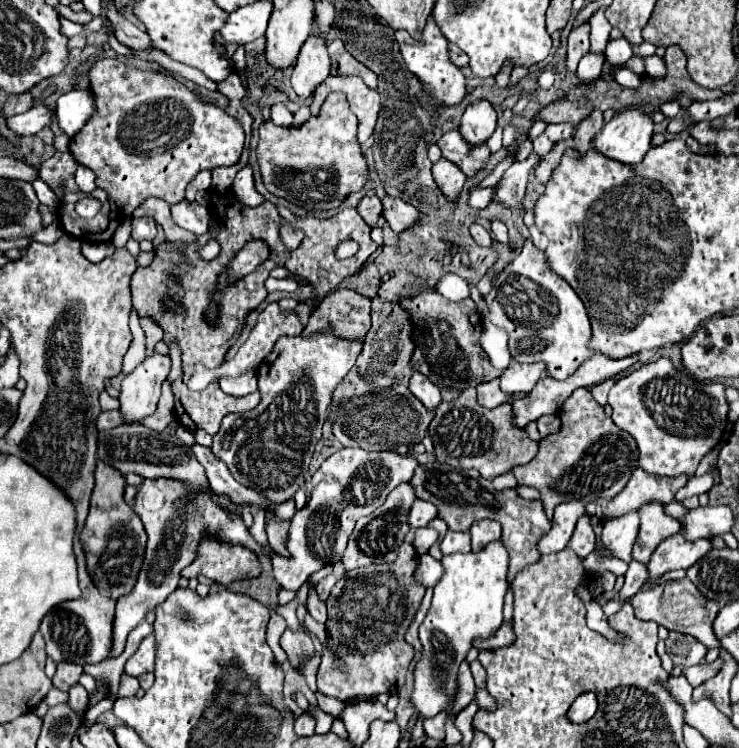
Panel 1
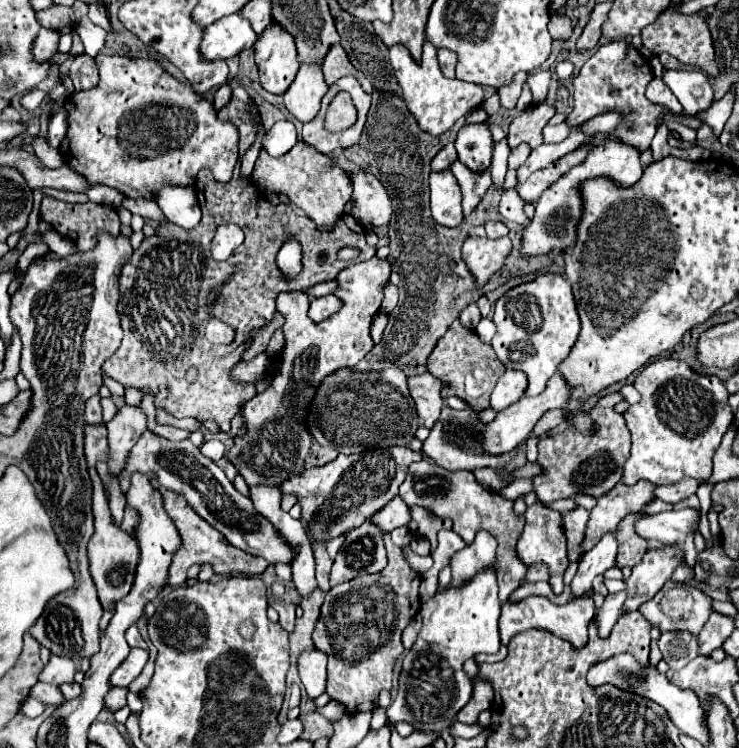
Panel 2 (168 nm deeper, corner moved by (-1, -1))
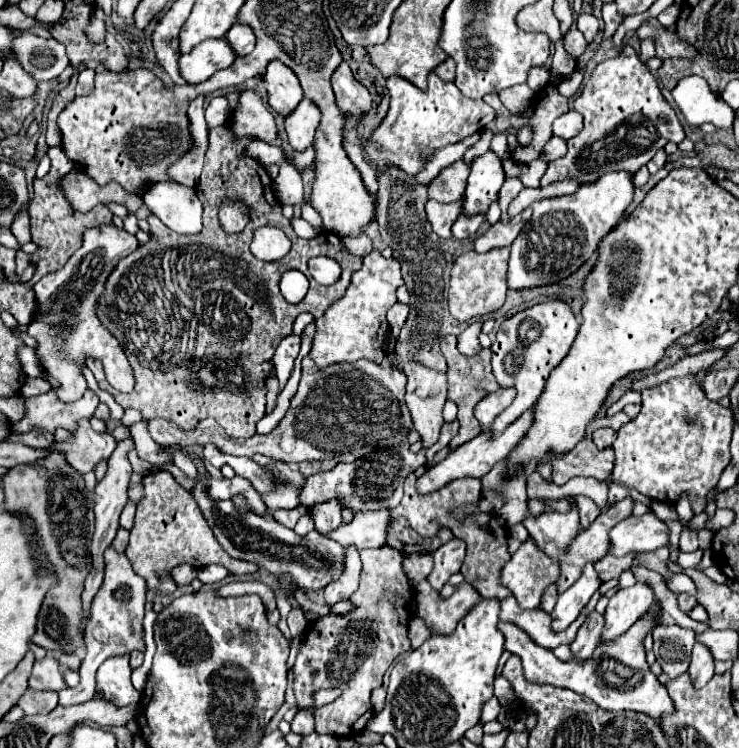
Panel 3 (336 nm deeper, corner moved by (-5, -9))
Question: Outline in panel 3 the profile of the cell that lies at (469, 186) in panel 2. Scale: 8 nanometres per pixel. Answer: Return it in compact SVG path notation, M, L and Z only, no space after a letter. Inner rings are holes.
M461 215L453 225L453 237L455 239L469 239L471 235L475 235L475 231L483 223L483 219L485 219L483 215L481 217L465 217L465 215Z

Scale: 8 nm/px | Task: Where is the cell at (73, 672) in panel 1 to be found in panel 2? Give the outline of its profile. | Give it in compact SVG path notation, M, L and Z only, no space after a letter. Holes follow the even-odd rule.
M51 655L49 663L43 667L41 671L41 677L39 681L43 683L51 683L55 687L63 685L63 683L71 683L73 677L77 673L77 667L75 663L69 659L69 657L57 657L57 655Z

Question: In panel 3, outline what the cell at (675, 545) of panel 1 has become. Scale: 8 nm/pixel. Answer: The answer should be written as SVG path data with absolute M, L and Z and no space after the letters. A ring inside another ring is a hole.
M635 583L633 587L627 589L619 589L615 597L611 597L609 605L607 605L607 613L605 613L605 625L601 631L601 641L609 641L613 637L619 637L621 633L625 633L639 617L643 617L653 605L653 591L647 583Z

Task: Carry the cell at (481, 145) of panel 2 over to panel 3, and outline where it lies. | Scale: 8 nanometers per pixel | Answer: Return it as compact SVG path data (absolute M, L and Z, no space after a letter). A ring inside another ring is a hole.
M487 151L485 155L477 157L471 163L471 175L469 175L461 213L467 217L485 215L491 203L499 199L499 189L503 181L505 181L505 173L499 157L493 151Z

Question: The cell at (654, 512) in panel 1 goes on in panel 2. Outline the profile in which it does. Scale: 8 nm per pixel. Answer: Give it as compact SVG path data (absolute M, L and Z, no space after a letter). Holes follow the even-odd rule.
M631 513L617 527L617 541L621 541L617 567L625 567L625 565L635 567L643 559L647 549L649 549L649 545L647 545L649 541L643 539L643 537L637 537L637 531L635 531L635 523L641 517L643 517L643 513Z

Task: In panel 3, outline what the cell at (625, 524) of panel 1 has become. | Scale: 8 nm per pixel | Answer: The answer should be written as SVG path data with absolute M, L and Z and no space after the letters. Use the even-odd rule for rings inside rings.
M585 565L581 577L577 583L573 583L567 591L559 593L555 609L551 611L551 629L553 631L565 631L581 613L581 609L587 605L591 595L599 589L601 581L593 569L593 565Z

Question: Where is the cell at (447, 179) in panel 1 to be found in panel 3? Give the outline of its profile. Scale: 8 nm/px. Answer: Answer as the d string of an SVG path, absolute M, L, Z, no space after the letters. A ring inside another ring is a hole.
M427 201L425 213L427 213L427 221L431 223L431 229L439 237L449 239L449 237L453 237L451 235L453 221L461 213L461 201L455 201L455 203L449 203L449 205L437 205L437 201Z

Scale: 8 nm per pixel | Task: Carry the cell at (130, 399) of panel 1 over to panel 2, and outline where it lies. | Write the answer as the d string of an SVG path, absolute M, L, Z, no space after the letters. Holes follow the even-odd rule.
M125 403L117 411L117 415L105 425L109 429L109 449L111 449L107 465L113 475L121 475L131 447L147 429L147 415L141 411L139 405L131 407Z

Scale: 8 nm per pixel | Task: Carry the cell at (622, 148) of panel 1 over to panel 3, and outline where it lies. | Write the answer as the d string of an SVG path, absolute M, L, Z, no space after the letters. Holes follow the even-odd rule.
M607 173L605 177L601 177L601 181L595 181L593 185L581 185L577 189L577 193L573 193L569 197L553 197L553 199L533 201L533 205L531 205L533 215L511 245L507 287L519 291L519 289L529 289L529 287L559 283L565 277L573 275L597 251L605 233L609 233L621 221L627 205L633 201L633 189L635 187L631 183L631 173Z

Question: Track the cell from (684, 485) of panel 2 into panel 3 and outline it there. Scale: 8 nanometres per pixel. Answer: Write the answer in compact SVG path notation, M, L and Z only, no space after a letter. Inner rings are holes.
M683 497L677 505L675 505L675 511L677 511L677 515L679 515L679 519L681 519L681 525L685 525L685 527L689 527L689 521L691 521L691 517L693 517L693 511L691 511L691 507L689 507L689 501Z

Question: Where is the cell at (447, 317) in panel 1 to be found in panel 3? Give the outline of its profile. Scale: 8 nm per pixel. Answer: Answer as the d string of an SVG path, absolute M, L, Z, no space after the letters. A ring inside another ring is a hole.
M447 335L441 339L441 351L447 359L447 379L449 379L449 399L457 405L457 421L459 421L459 433L449 441L449 447L455 449L467 441L471 441L473 437L477 437L481 433L481 427L477 425L477 419L473 417L473 407L477 405L477 401L485 395L491 393L495 389L499 389L497 381L493 381L491 375L491 349L483 349L479 355L467 357L463 353L459 353L457 349L457 337L455 335Z

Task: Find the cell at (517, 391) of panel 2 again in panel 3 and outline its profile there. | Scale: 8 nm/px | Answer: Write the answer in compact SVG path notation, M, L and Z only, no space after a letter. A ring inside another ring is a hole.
M497 389L489 395L485 395L477 405L475 405L475 419L481 425L481 431L485 433L487 425L493 423L493 417L497 417L503 409L511 405L515 397L515 389Z

